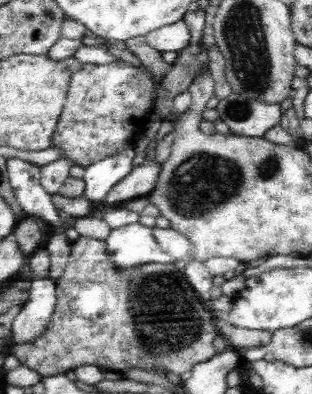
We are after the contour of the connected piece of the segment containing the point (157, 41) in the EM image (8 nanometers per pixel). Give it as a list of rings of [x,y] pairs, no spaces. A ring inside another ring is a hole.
[[[179,19],[177,23],[171,23],[150,31],[146,35],[148,44],[161,53],[165,51],[180,52],[190,45],[190,31],[186,23]]]

